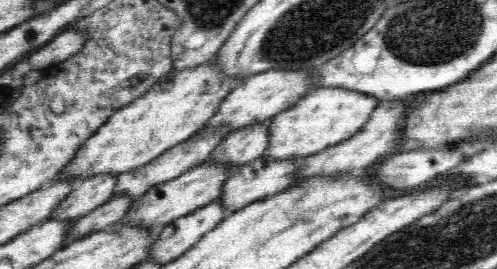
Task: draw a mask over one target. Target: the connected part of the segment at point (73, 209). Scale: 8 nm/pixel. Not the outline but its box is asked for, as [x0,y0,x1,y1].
[50,173,117,222]

